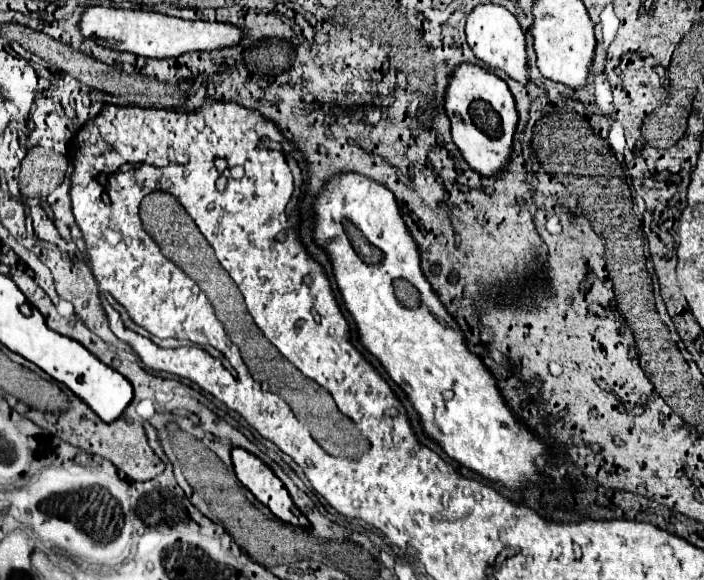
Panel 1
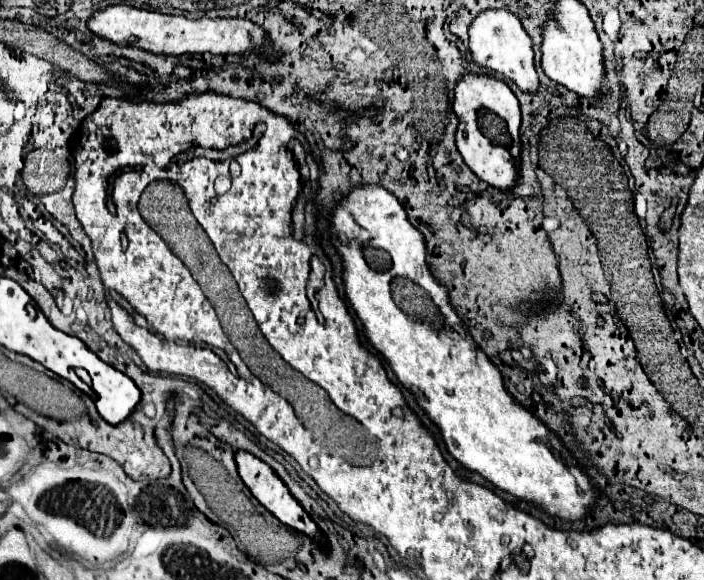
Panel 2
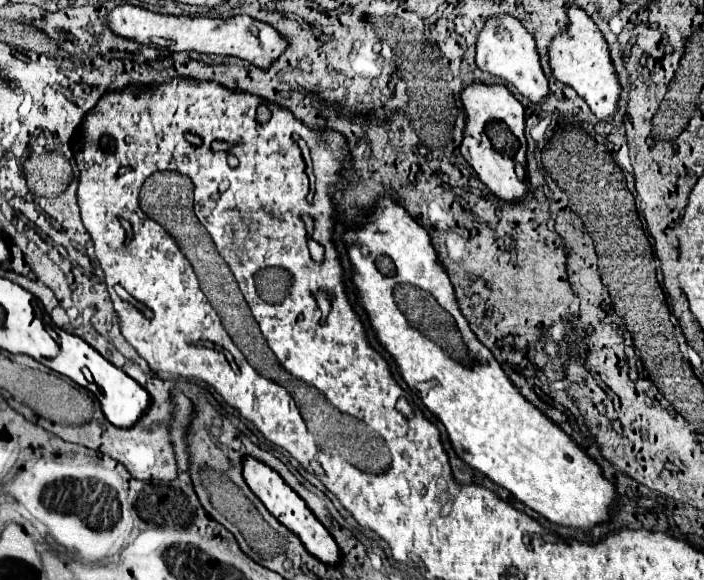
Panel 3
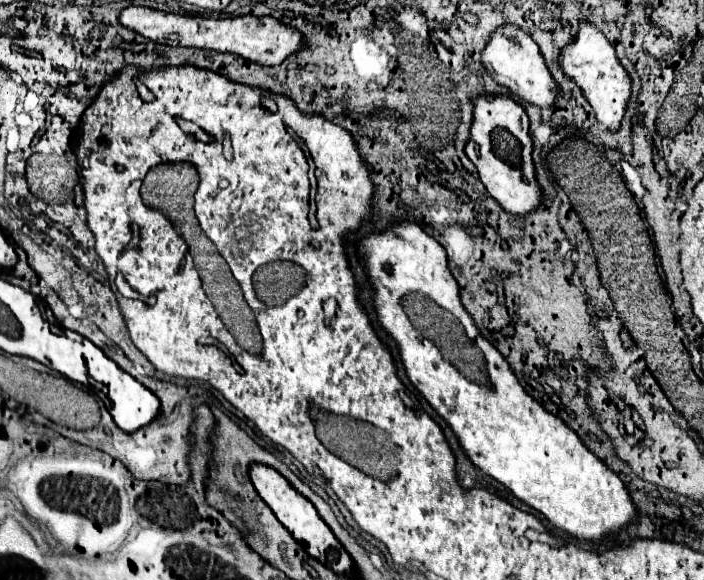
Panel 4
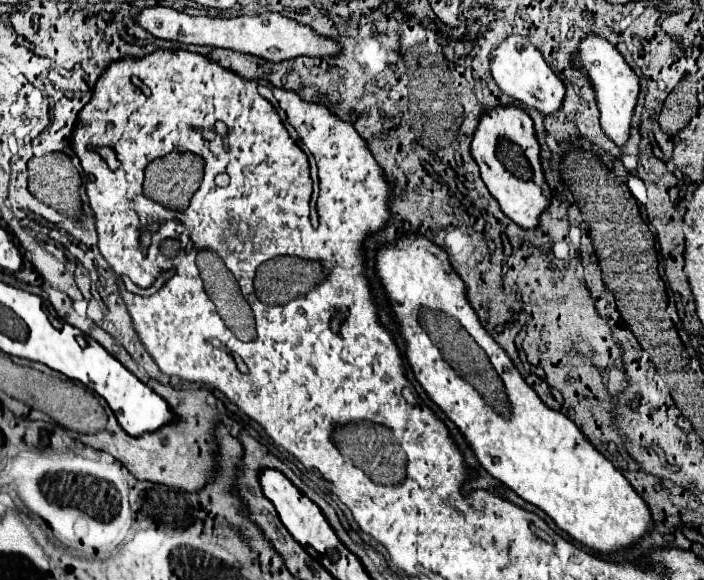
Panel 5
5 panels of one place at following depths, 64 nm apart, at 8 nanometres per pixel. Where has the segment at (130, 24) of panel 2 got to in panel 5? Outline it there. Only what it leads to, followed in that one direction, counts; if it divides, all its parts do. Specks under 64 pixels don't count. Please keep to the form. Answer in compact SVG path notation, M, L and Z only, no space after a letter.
M156 6L156 8L142 8L134 14L134 22L142 26L148 34L162 40L172 40L180 44L196 44L196 46L214 46L214 48L228 48L242 54L252 54L264 58L268 62L284 62L296 56L328 56L338 54L340 44L322 38L312 28L302 26L290 18L280 14L260 14L260 16L236 16L236 18L210 18L210 16L188 16L184 12Z

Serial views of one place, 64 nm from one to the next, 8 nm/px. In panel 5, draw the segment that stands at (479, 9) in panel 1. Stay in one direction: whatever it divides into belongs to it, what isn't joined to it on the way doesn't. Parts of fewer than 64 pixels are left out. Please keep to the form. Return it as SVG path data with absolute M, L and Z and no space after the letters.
M510 34L490 52L490 74L502 92L524 104L526 108L536 108L542 114L552 114L562 106L564 84L550 70L538 48L520 34Z

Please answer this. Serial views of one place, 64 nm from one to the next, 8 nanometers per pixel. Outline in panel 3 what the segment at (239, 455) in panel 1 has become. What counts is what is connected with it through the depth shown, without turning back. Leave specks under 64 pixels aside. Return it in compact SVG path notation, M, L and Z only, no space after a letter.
M246 456L244 458L244 468L242 468L242 476L246 480L246 484L250 486L250 490L262 500L262 504L268 508L268 512L282 522L286 528L290 528L294 534L298 534L298 538L304 542L304 546L308 548L310 554L314 554L316 558L320 558L326 564L338 564L340 562L340 550L334 542L334 538L330 536L330 532L316 520L316 516L310 512L310 508L296 496L296 492L292 492L284 480L280 478L280 474L276 474L272 468L268 468L264 462Z

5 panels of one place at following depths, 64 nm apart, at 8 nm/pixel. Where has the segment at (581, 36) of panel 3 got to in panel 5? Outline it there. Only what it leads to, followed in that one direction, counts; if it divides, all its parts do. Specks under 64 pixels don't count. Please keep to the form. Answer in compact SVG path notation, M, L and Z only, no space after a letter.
M588 34L580 46L578 46L578 56L570 60L570 66L576 70L582 70L588 78L588 82L592 84L594 92L596 92L596 104L600 108L600 126L602 130L618 144L624 146L628 140L628 130L630 130L630 120L632 120L632 112L636 106L636 98L640 92L640 84L638 84L638 76L634 74L634 70L624 62L622 54L602 36L596 34Z

